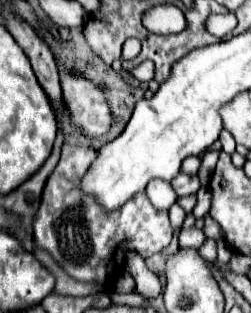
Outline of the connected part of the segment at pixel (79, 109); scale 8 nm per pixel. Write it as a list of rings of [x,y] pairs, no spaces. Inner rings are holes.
[[[60,67],[60,83],[64,103],[70,111],[70,121],[88,137],[108,133],[112,113],[102,89],[84,77],[68,73],[64,67]]]

